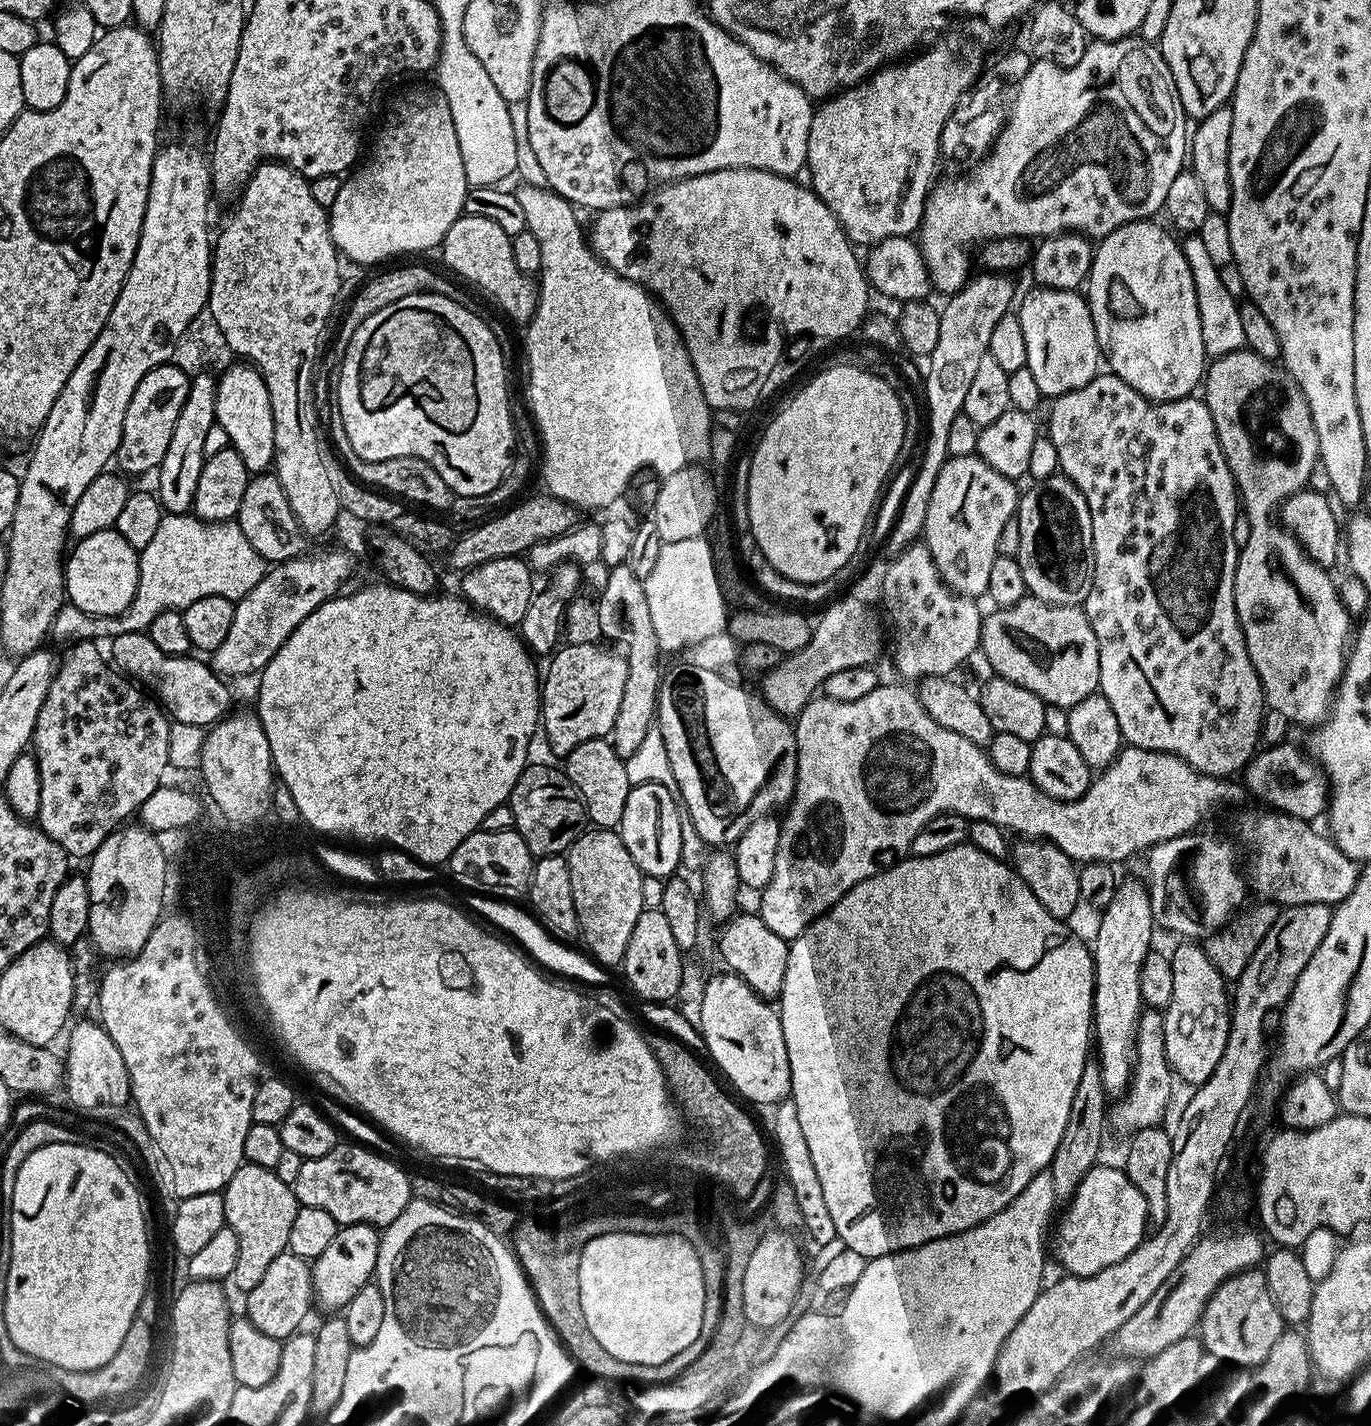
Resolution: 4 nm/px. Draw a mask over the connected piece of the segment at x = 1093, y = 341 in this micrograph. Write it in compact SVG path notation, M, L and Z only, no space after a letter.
M1041 287L1035 291L1019 301L1018 309L1022 334L1026 334L1028 369L1038 382L1041 397L1055 398L1089 384L1101 371L1102 353L1087 299L1079 291Z

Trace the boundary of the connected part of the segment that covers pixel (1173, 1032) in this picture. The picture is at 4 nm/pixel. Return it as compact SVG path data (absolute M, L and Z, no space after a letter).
M1180 943L1184 944L1170 952L1174 994L1162 1012L1164 1049L1175 1079L1199 1086L1206 1082L1206 1078L1210 1078L1210 1074L1214 1074L1214 1066L1222 1062L1222 1050L1226 1050L1232 1021L1230 988L1199 943Z

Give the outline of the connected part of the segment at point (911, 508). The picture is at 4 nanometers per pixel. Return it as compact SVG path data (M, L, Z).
M976 274L969 279L968 283L964 285L964 288L961 292L951 293L947 297L948 305L945 308L941 307L939 309L940 321L938 322L938 342L934 346L934 350L931 354L929 354L926 358L926 364L928 364L928 377L924 380L924 396L922 392L922 400L928 403L928 412L926 408L926 443L922 448L922 455L918 460L918 467L916 469L916 476L910 482L910 486L906 490L906 498L902 502L902 506L900 507L900 513L896 516L896 525L891 528L891 532L894 535L898 536L900 540L902 540L902 547L906 548L909 544L913 543L923 533L924 531L924 523L926 522L926 510L930 510L930 494L934 494L934 482L938 478L938 474L942 470L942 466L944 465L945 460L949 459L948 455L948 447L946 446L946 438L948 437L950 431L950 425L954 423L954 418L958 418L961 416L964 410L964 403L966 402L966 393L970 390L970 386L972 385L972 381L974 379L974 374L976 373L976 369L980 363L982 363L982 358L986 358L988 356L988 347L990 346L990 333L994 331L994 326L998 326L998 322L1002 319L1003 316L1009 315L1010 309L1008 308L1014 301L1017 299L1016 296L1016 288L1012 285L1013 277L1008 274Z

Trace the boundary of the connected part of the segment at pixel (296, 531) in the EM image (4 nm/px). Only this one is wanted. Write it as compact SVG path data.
M256 474L249 479L234 522L265 562L293 560L305 551L306 534L300 528L298 518L294 518L294 510L290 510L290 502L286 502L286 494L275 474Z

